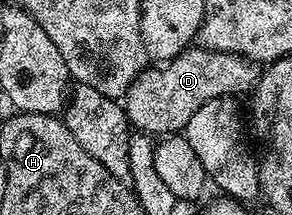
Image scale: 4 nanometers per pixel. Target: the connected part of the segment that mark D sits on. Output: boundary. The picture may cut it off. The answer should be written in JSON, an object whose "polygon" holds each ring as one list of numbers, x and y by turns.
{"polygon":[[190,46,175,58,158,63,156,66,146,66,141,71,124,94,125,117,138,133,148,134,154,138,164,138,170,134,180,133,188,126,188,122,204,103,220,96,232,97,238,94,237,92,248,93,259,79,258,69,253,68,256,67,243,56,207,50,200,46]]}

